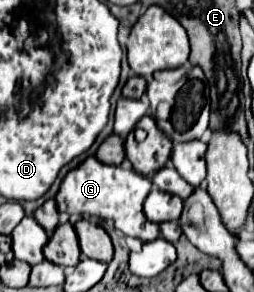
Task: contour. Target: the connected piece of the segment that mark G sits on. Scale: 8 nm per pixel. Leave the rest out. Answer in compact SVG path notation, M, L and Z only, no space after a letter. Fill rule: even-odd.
M87 157L79 167L67 173L55 201L61 213L97 215L101 219L111 219L115 229L119 229L123 235L131 235L141 241L153 241L159 237L159 225L149 221L143 213L143 201L151 187L153 183L137 171L125 171L123 167L111 167L97 161L95 157Z

